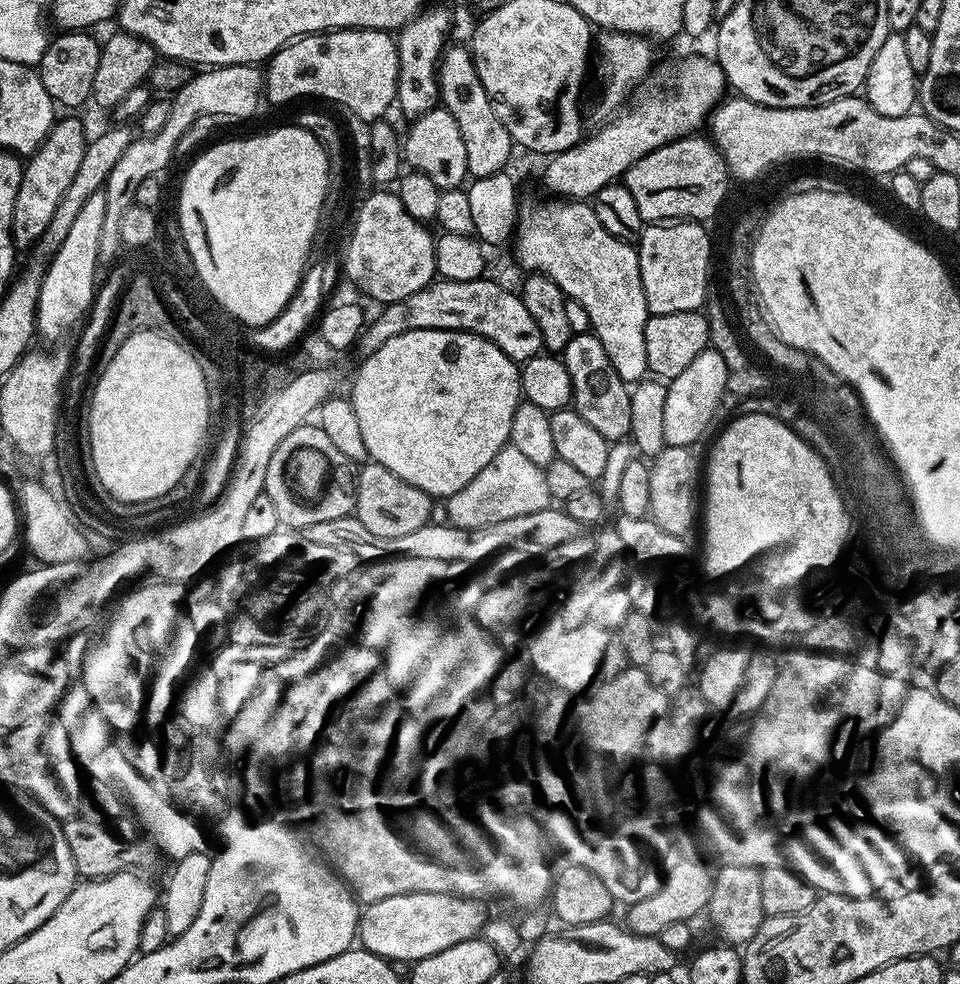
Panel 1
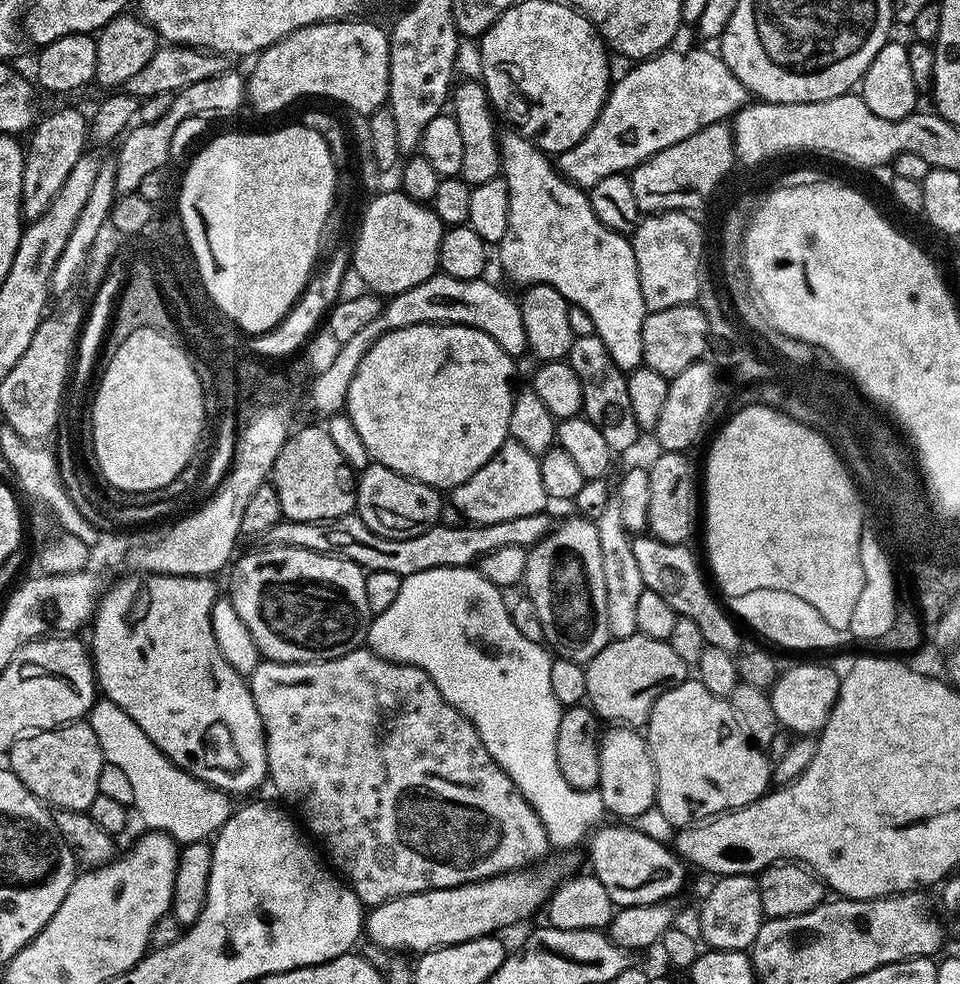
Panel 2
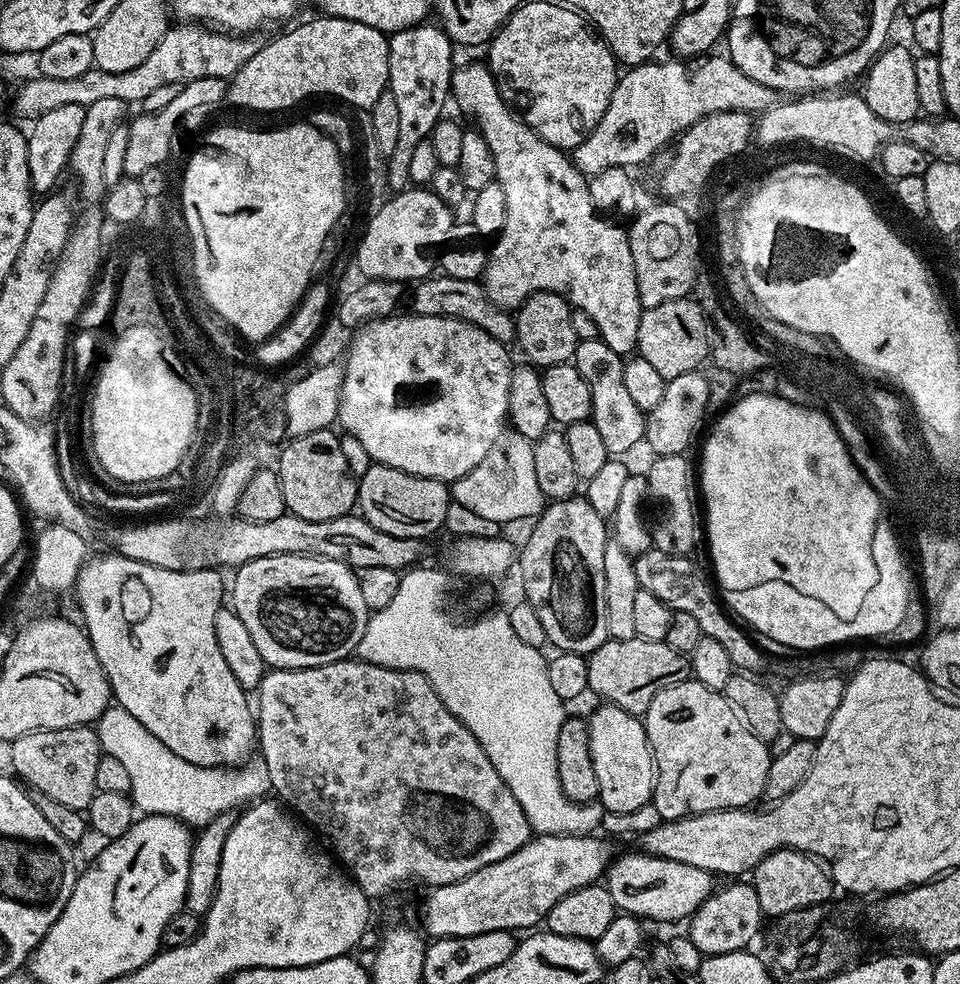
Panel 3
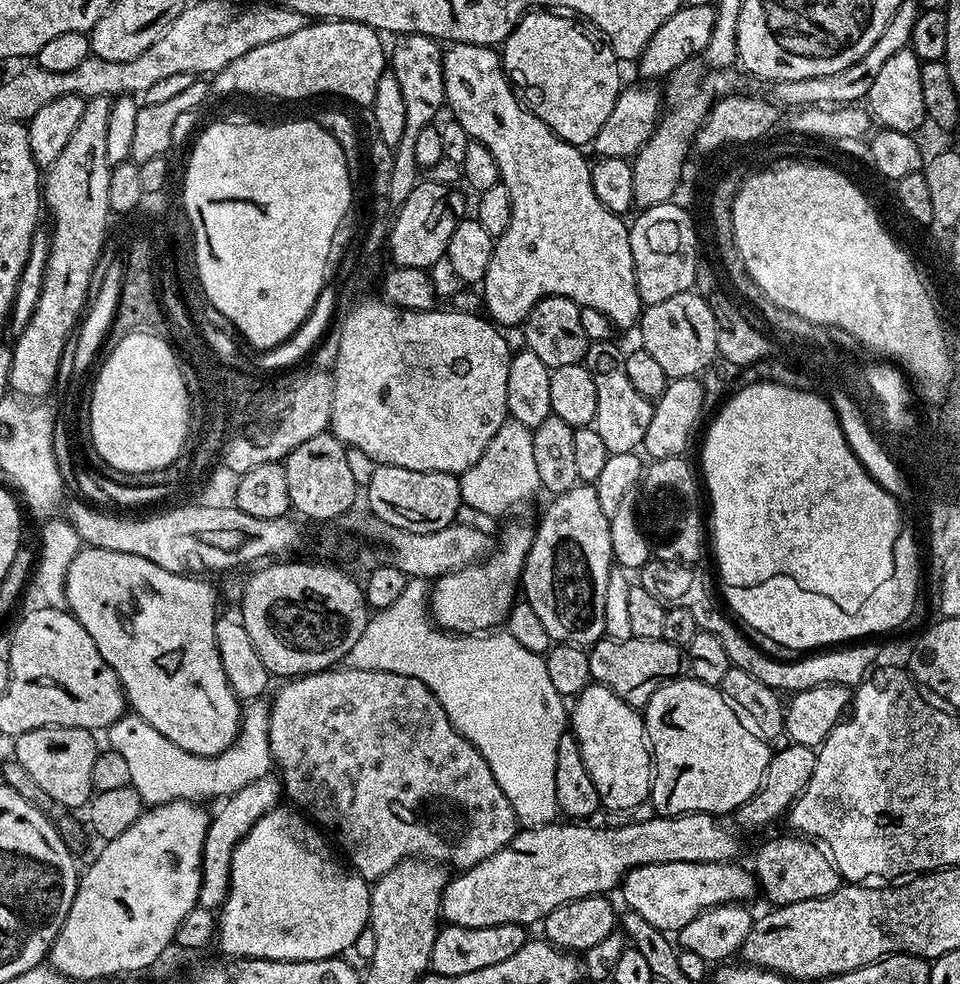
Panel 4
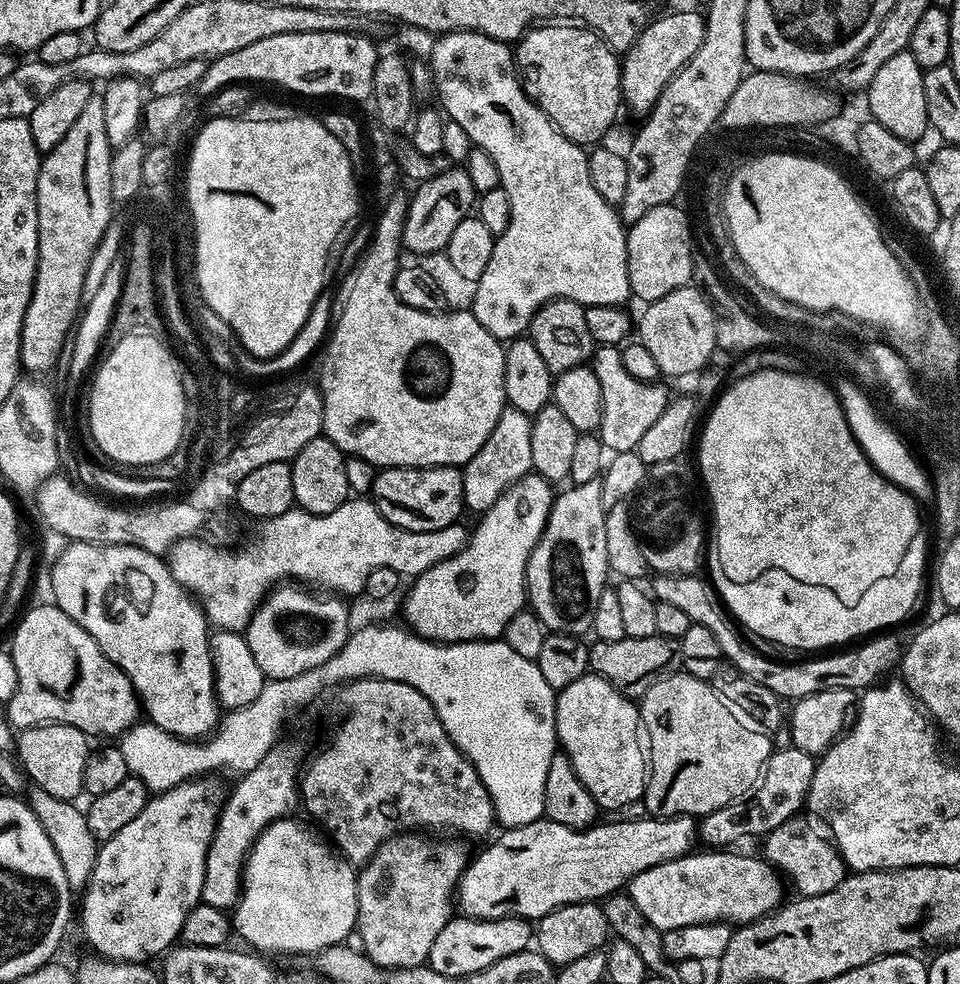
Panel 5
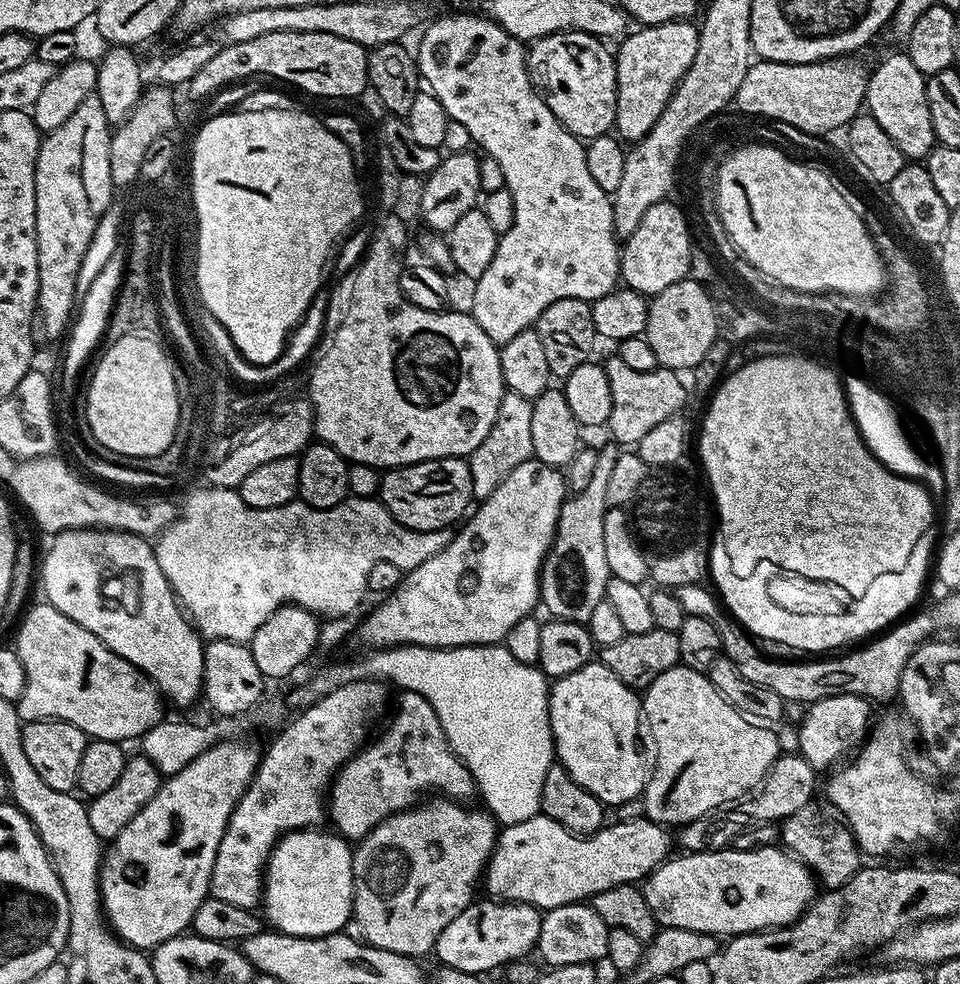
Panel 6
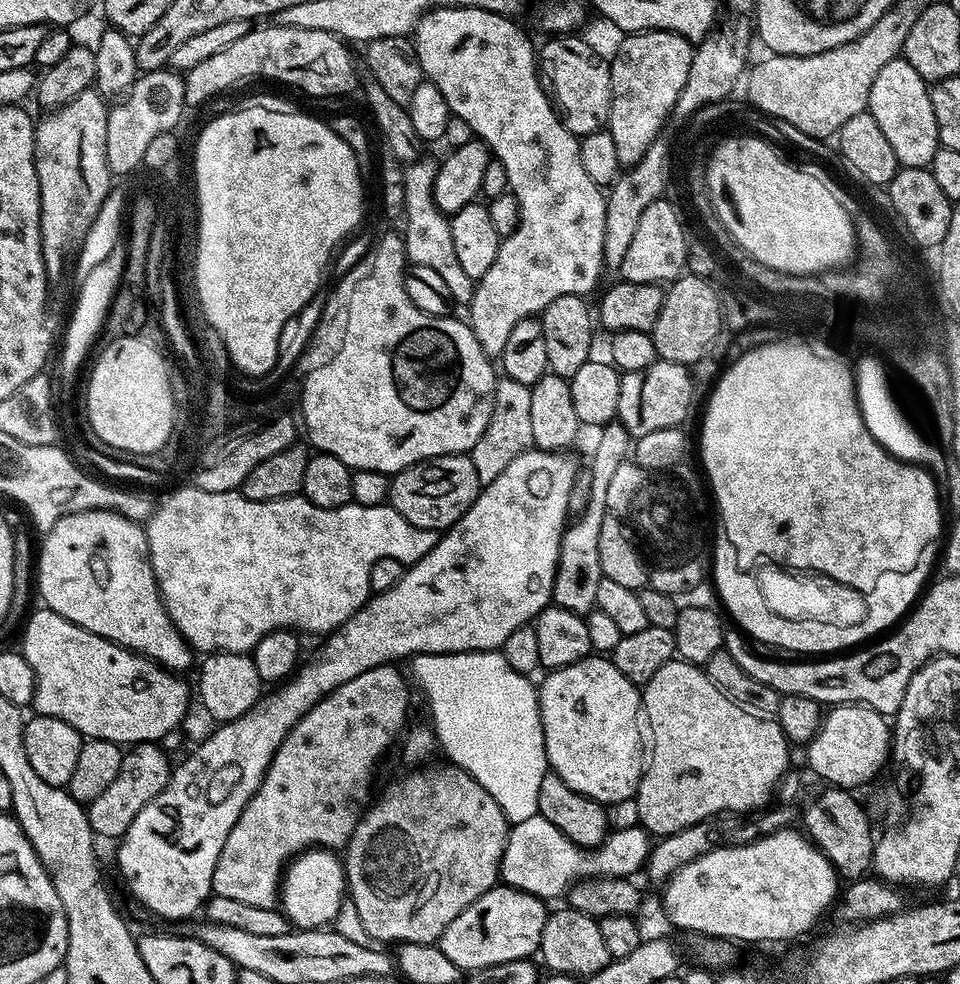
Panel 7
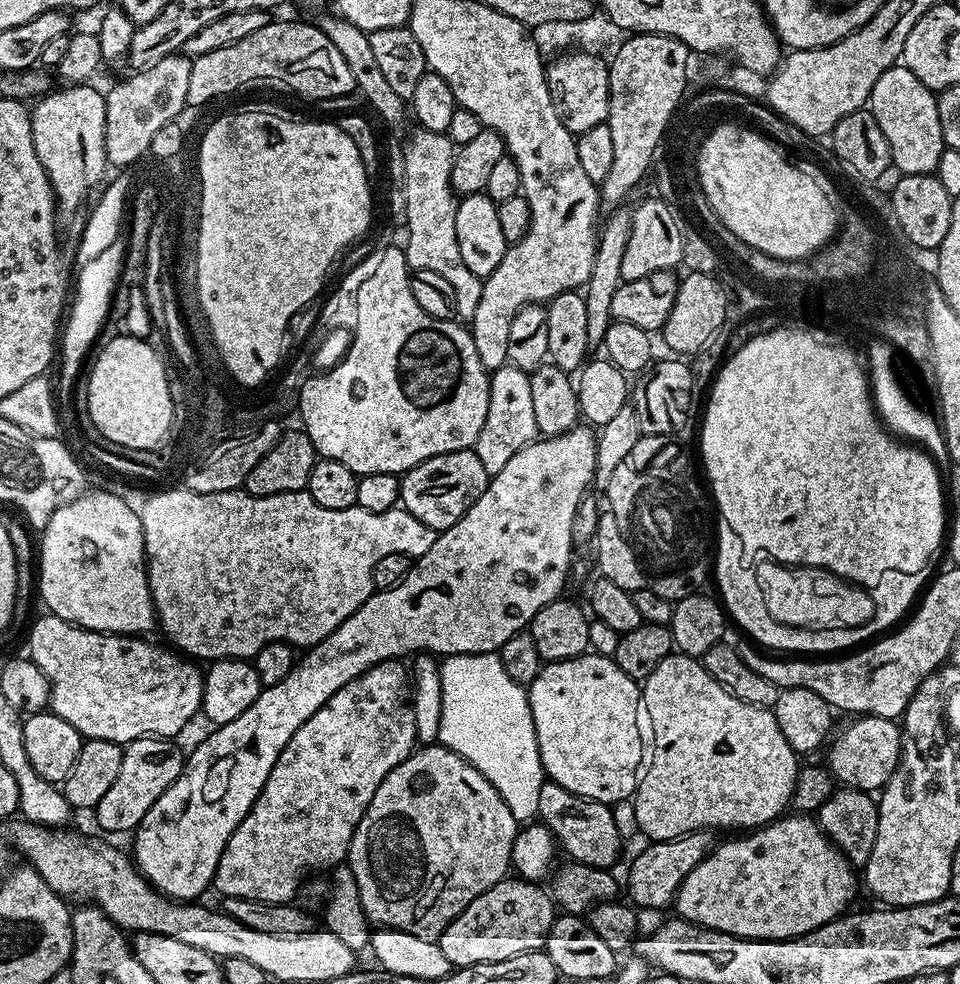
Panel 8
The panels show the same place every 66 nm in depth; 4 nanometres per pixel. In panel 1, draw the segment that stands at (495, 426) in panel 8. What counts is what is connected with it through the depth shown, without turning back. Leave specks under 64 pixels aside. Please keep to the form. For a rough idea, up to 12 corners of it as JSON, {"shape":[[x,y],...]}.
{"shape":[[505,446],[447,519],[479,528],[549,507],[544,469]]}

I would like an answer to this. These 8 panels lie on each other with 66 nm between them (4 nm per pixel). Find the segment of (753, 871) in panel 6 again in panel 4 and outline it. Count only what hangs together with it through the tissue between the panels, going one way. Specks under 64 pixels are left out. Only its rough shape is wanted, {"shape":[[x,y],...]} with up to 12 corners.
{"shape":[[737,862],[630,869],[625,905],[667,934],[706,908],[748,902],[756,877]]}

